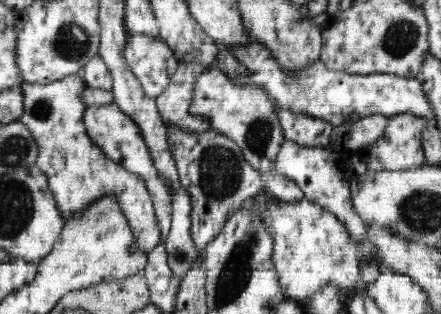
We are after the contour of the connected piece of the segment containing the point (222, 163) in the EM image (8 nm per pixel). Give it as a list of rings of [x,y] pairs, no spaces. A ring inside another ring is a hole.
[[[167,125],[169,148],[172,149],[179,180],[189,190],[192,201],[192,235],[200,255],[205,255],[205,246],[220,232],[226,219],[248,199],[265,192],[277,196],[280,201],[301,201],[305,199],[297,182],[271,170],[259,173],[249,165],[241,148],[230,137],[206,129],[203,133],[188,133],[176,125]]]

